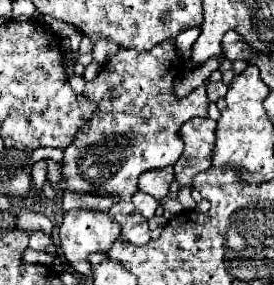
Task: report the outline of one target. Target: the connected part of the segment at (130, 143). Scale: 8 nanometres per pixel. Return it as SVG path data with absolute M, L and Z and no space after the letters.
M175 39L161 41L161 45L155 45L149 53L139 53L135 49L119 47L119 51L103 65L101 73L85 85L83 95L87 99L95 101L99 109L97 109L97 113L93 113L89 125L83 127L75 135L73 143L65 149L65 163L61 165L65 179L59 183L59 187L63 191L71 189L77 193L95 193L95 195L113 193L113 195L119 195L121 201L111 207L109 215L121 225L121 233L133 245L145 245L151 239L147 219L141 217L137 213L137 209L133 209L133 203L131 203L131 195L137 191L139 175L143 171L163 169L163 167L175 165L183 153L183 141L179 137L181 125L193 117L207 117L209 101L207 101L205 85L193 89L183 99L177 99L173 95L173 81L179 73L183 73L183 61L175 51Z

